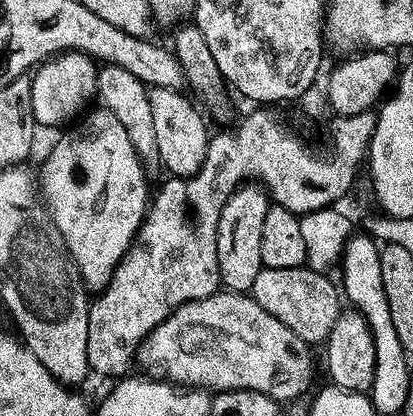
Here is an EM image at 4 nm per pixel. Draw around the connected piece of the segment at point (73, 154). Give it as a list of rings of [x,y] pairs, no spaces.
[[[105,107],[97,108],[91,108],[81,120],[65,130],[67,133],[51,147],[42,165],[42,177],[40,173],[40,196],[76,263],[78,274],[90,291],[106,288],[123,255],[134,244],[148,212],[144,162],[136,147],[132,147],[132,139],[128,139],[128,131],[124,131],[120,119]]]

